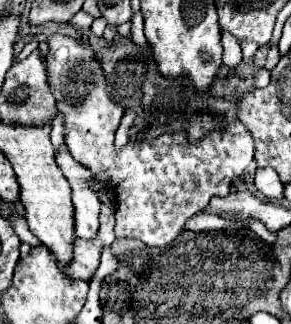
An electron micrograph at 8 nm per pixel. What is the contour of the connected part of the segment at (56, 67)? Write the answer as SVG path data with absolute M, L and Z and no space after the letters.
M54 34L54 36L48 38L46 74L48 74L50 92L52 92L52 96L56 98L58 114L62 114L62 118L64 118L64 144L68 146L68 152L72 154L72 158L74 158L76 162L80 162L82 166L86 166L92 174L110 172L108 184L110 184L110 188L118 194L118 224L116 224L116 228L114 228L114 232L116 232L118 238L136 238L136 240L140 240L140 242L144 242L144 244L148 244L148 246L168 246L168 244L182 232L184 222L186 222L192 214L196 214L198 210L204 210L204 208L208 206L208 200L210 200L212 196L226 196L226 194L230 192L230 190L228 190L230 184L232 184L232 182L246 170L246 166L254 160L254 140L252 140L252 134L248 132L248 128L246 128L240 120L236 120L236 122L232 122L232 124L228 124L228 126L222 126L220 130L208 132L208 134L206 134L204 138L200 138L196 144L192 144L192 142L188 140L188 134L186 134L186 132L172 132L172 134L162 134L162 136L158 136L156 140L128 142L122 150L116 150L116 148L114 148L114 134L116 134L116 130L118 130L118 126L120 126L120 118L122 118L122 114L124 114L124 108L112 100L112 96L110 96L110 92L108 92L108 86L106 86L104 72L102 72L102 68L100 68L100 62L96 60L92 48L86 48L86 50L84 50L84 44L76 42L74 38L68 38L68 36L64 36L64 34Z

